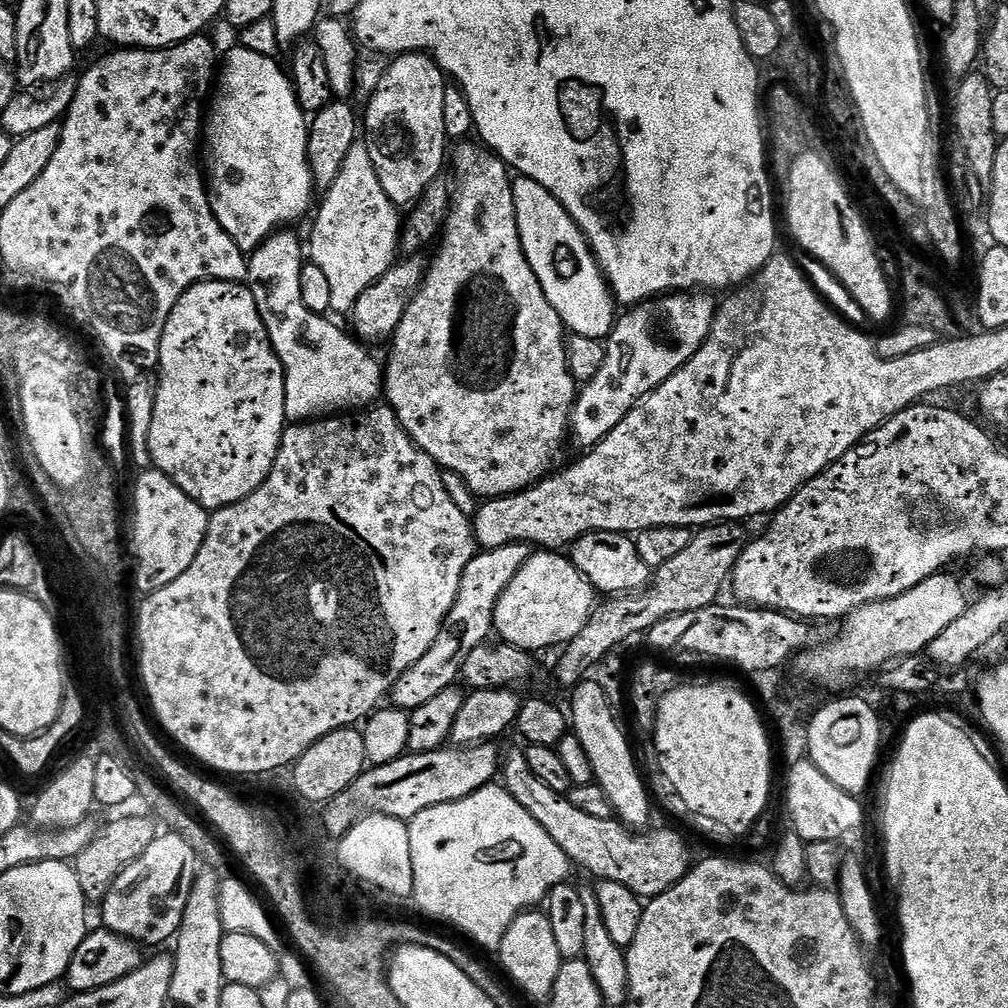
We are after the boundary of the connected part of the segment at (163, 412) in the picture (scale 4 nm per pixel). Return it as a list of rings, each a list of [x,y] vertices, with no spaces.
[[[207,280],[196,284],[182,298],[178,298],[178,306],[170,314],[166,322],[166,330],[160,343],[160,363],[158,365],[158,390],[154,404],[154,418],[150,422],[150,454],[152,464],[179,486],[194,502],[198,502],[205,510],[225,508],[245,500],[270,474],[274,466],[274,458],[280,449],[280,440],[284,437],[286,421],[286,386],[284,385],[284,367],[272,348],[270,338],[266,334],[266,326],[262,322],[262,314],[258,314],[258,302],[254,302],[254,294],[247,283],[231,284],[221,280]]]

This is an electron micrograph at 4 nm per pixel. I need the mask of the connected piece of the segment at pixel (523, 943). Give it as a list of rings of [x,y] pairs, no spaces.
[[[540,910],[520,913],[510,922],[498,949],[500,964],[508,976],[532,1000],[546,1002],[552,997],[554,978],[558,978],[561,966],[558,945],[554,938],[554,926],[550,926],[547,915]]]

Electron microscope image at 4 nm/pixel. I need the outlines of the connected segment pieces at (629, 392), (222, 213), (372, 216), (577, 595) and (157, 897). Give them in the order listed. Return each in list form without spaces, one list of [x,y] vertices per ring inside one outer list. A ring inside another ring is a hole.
[[[704,290],[665,294],[635,305],[631,310],[625,311],[628,312],[625,316],[623,313],[617,319],[611,336],[606,340],[606,358],[602,362],[602,370],[598,370],[596,377],[579,389],[576,403],[572,405],[570,436],[581,444],[581,449],[591,450],[595,444],[599,444],[641,400],[651,396],[659,384],[666,382],[682,365],[690,362],[690,358],[694,358],[694,354],[706,342],[712,323],[716,320],[718,304],[708,296],[711,295]]]
[[[233,46],[228,57],[223,57],[218,68],[218,79],[214,84],[214,95],[206,112],[206,127],[202,132],[202,144],[208,148],[206,160],[206,187],[212,209],[226,234],[246,254],[251,254],[285,226],[292,226],[313,207],[314,185],[312,171],[308,165],[309,117],[300,109],[295,87],[289,73],[276,65],[271,56],[254,54]]]
[[[358,142],[350,146],[350,154],[346,154],[346,162],[342,162],[342,170],[334,180],[334,186],[323,193],[324,200],[315,209],[316,221],[312,224],[312,241],[307,241],[306,248],[310,253],[311,263],[316,264],[326,273],[330,281],[330,306],[332,312],[351,313],[360,295],[369,286],[385,276],[397,263],[401,251],[402,216],[399,216],[397,205],[382,190],[382,182],[378,182],[378,174],[374,162],[370,162],[367,143]]]
[[[536,550],[500,596],[492,626],[503,643],[539,654],[543,648],[559,649],[578,638],[597,607],[596,589],[569,557],[556,550]]]
[[[169,830],[157,835],[144,853],[134,858],[118,878],[114,878],[114,886],[102,901],[103,927],[125,936],[127,940],[135,940],[141,946],[164,944],[167,940],[169,943],[180,928],[197,875],[198,859],[186,838]]]

